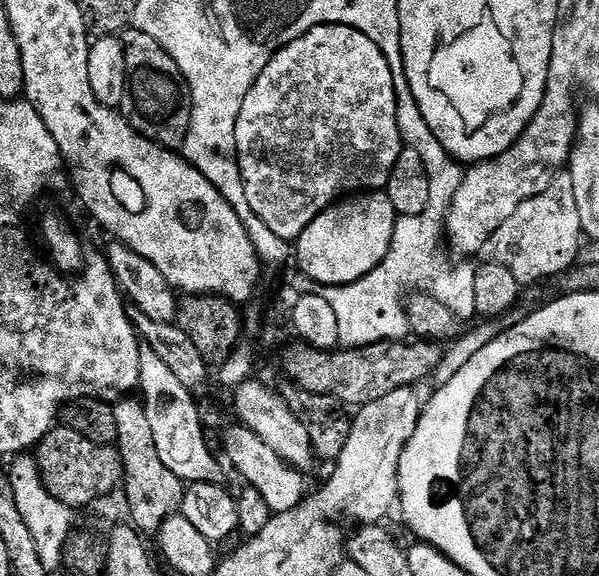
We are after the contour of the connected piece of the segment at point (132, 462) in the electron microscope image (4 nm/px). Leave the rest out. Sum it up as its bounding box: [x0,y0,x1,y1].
[113,395,184,535]

